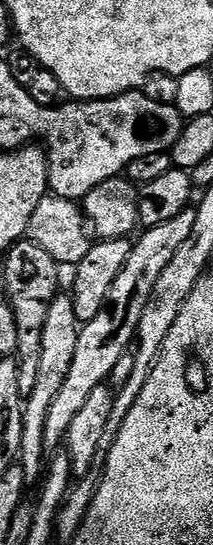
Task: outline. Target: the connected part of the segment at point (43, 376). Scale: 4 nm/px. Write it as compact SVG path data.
M59 294L52 302L48 310L48 319L44 322L44 338L38 359L36 386L24 404L20 466L24 470L27 481L30 482L41 481L44 476L44 465L48 460L48 449L44 438L44 428L48 423L48 410L51 409L56 394L60 394L60 386L64 386L64 378L68 378L68 370L72 370L72 358L76 355L79 327L80 322L76 318L73 299L69 295Z

